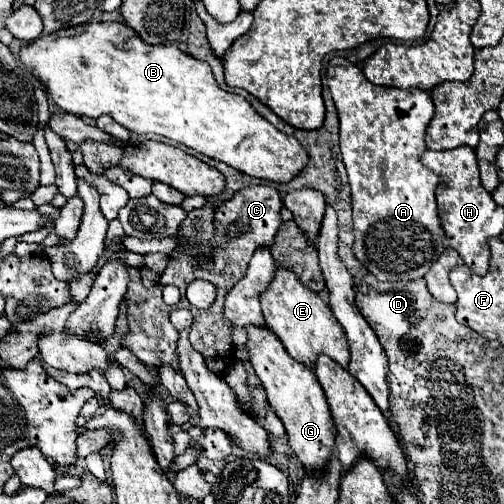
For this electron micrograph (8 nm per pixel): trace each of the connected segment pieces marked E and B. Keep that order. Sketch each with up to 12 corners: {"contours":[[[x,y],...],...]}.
{"contours":[[[291,268],[261,306],[267,326],[301,364],[327,354],[343,368],[349,344],[329,304]],[[123,22],[43,34],[19,60],[69,114],[109,114],[289,182],[293,136],[207,62]]]}

